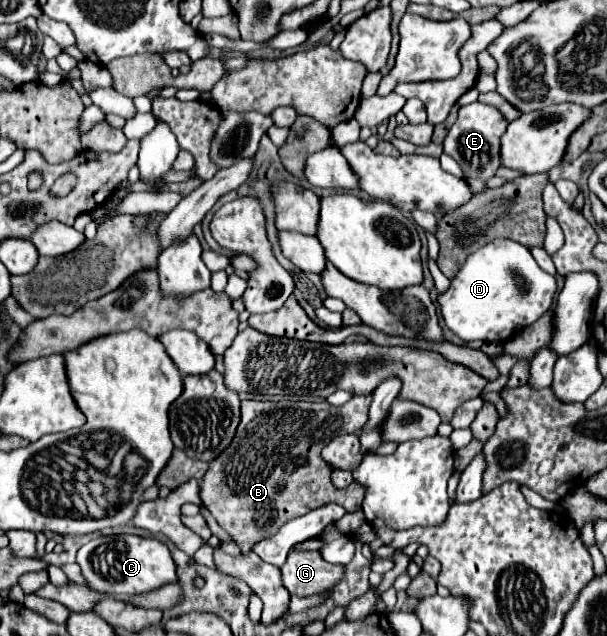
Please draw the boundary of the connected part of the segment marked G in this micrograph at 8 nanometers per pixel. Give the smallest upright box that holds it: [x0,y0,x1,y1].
[281,550,345,596]

